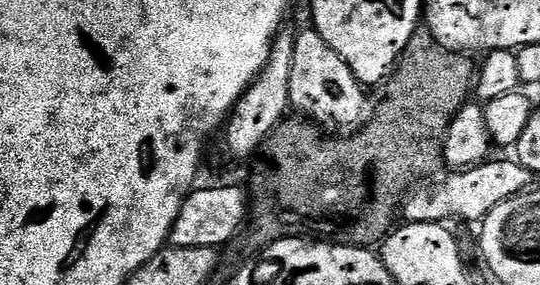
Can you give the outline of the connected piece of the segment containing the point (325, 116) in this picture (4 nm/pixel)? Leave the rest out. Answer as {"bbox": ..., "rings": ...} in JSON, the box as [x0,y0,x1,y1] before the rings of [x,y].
{"bbox":[290,28,373,136],"rings":[[[314,28],[300,30],[294,44],[294,60],[290,64],[290,106],[297,115],[315,122],[332,136],[356,133],[372,116],[373,103],[368,103],[365,87],[350,72],[346,60],[322,40]]]}

